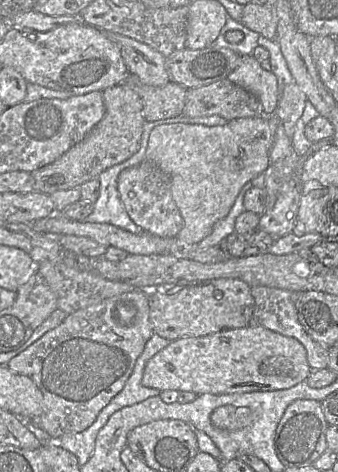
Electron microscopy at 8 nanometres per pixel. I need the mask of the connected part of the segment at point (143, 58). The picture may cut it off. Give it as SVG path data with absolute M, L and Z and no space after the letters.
M110 31L103 34L120 50L130 74L136 75L144 84L163 86L170 82L165 67L165 56L148 45Z

